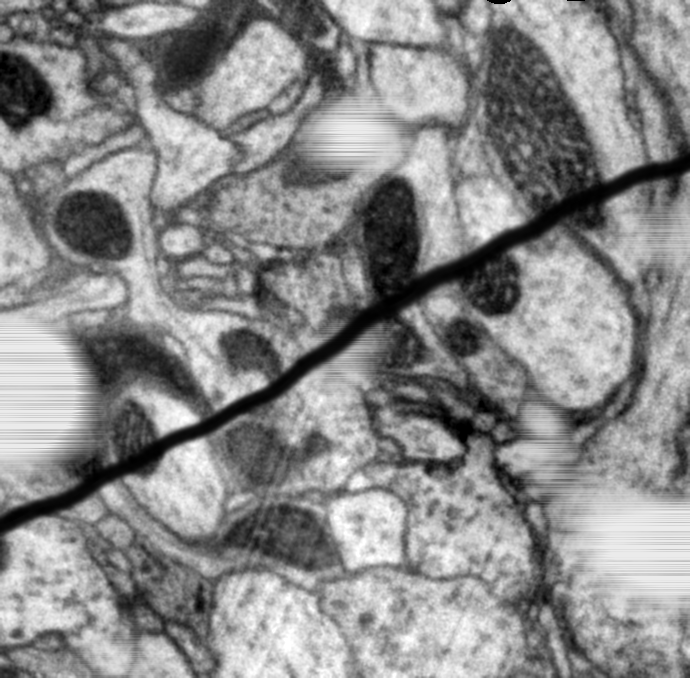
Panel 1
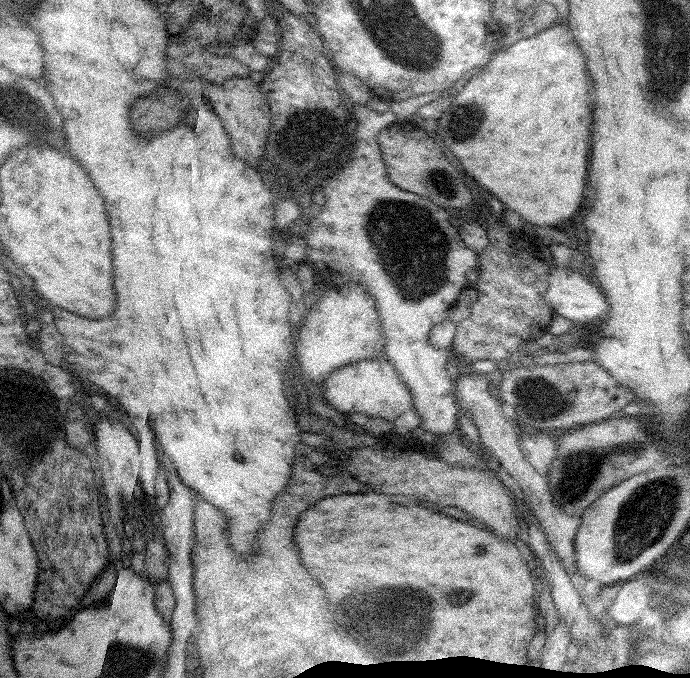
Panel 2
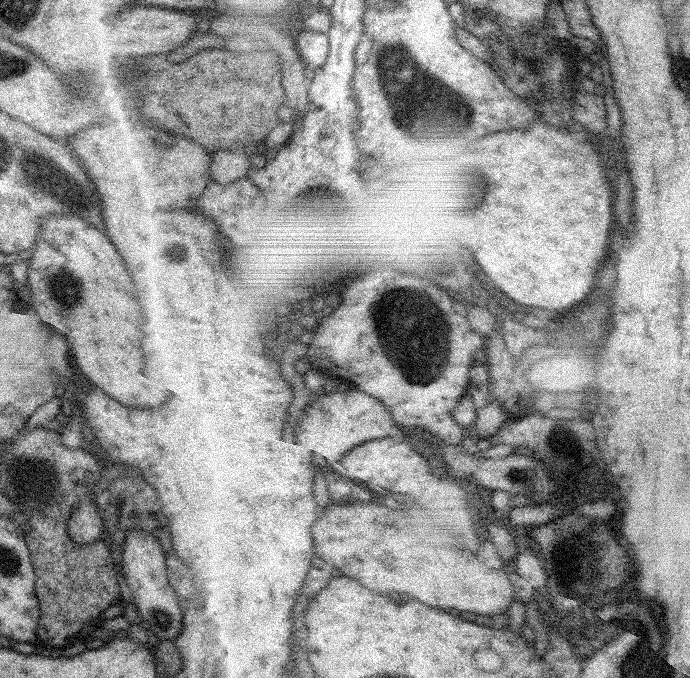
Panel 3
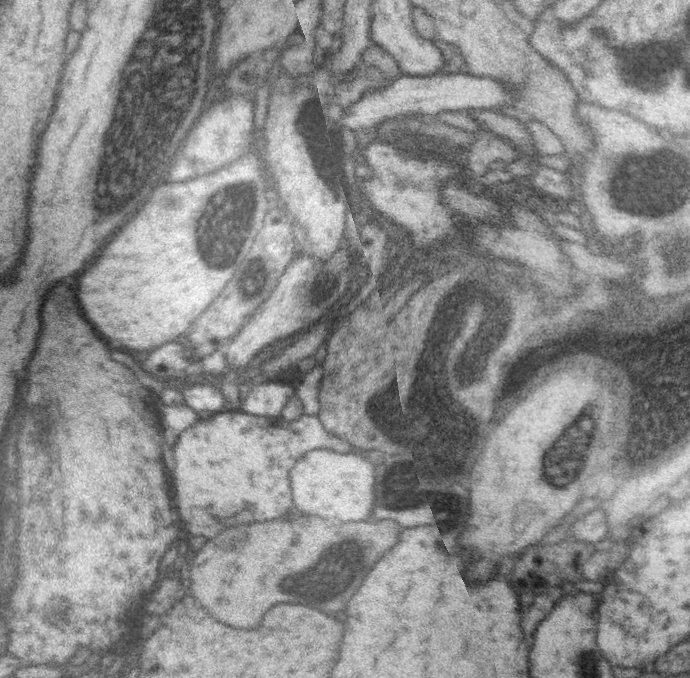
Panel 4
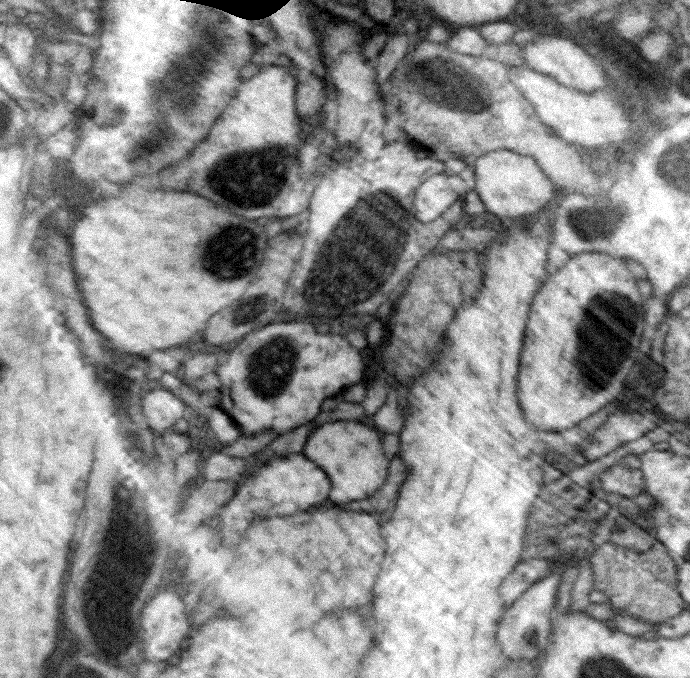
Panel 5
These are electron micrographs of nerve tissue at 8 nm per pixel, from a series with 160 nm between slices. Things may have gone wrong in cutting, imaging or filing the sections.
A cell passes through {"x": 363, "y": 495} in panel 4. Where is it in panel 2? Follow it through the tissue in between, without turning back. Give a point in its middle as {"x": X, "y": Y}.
{"x": 341, "y": 328}

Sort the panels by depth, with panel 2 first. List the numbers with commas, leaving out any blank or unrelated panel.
2, 3, 5, 1, 4

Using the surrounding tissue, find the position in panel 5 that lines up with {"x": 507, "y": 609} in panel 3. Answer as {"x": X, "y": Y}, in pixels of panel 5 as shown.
{"x": 206, "y": 605}

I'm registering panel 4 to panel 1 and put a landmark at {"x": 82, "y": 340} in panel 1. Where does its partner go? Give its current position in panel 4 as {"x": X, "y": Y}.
{"x": 669, "y": 290}

